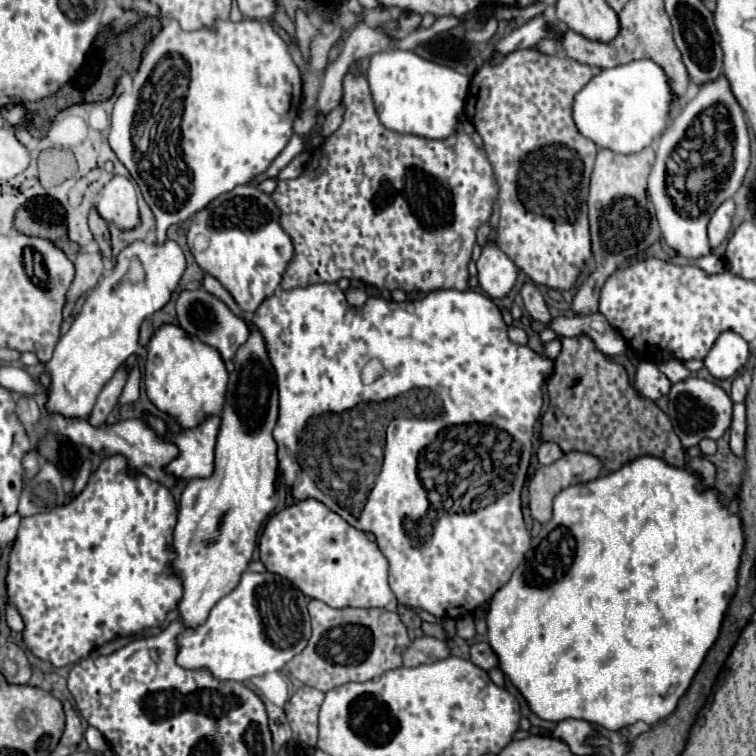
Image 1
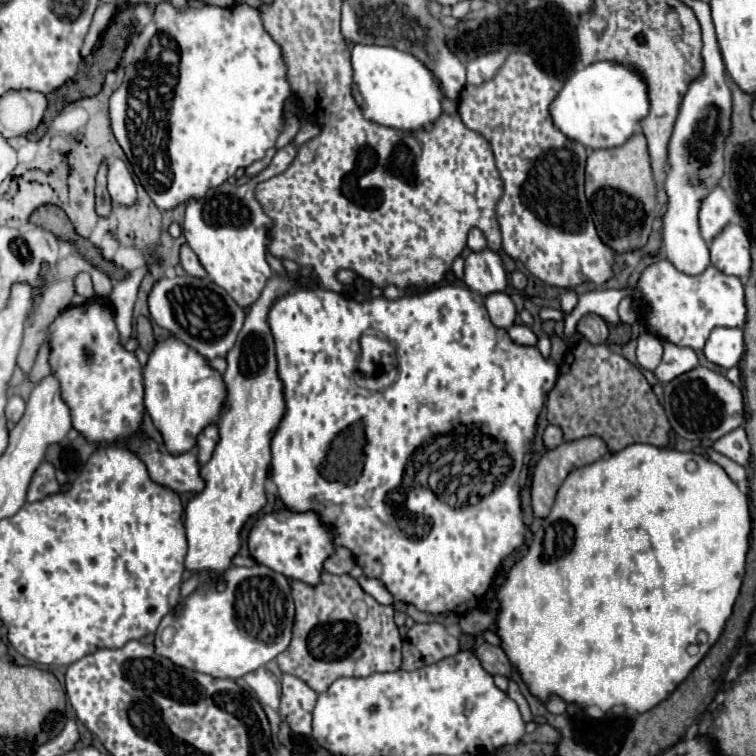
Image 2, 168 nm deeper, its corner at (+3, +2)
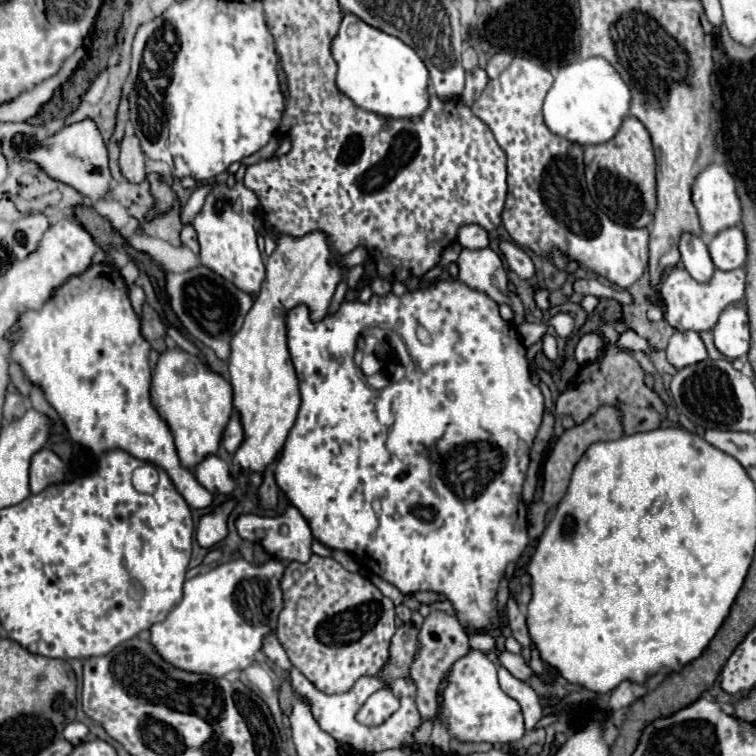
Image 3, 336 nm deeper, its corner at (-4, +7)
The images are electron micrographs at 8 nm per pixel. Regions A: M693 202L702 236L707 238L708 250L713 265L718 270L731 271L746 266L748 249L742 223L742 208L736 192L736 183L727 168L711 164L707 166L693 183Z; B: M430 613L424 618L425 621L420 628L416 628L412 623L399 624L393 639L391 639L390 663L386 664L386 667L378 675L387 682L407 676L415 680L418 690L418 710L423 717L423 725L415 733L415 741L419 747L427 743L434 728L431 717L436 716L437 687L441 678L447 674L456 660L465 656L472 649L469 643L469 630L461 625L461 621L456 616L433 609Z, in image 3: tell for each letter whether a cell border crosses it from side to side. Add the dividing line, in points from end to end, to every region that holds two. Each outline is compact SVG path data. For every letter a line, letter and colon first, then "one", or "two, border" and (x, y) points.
A: two, border (740, 224), (730, 225), (707, 240)
B: two, border (418, 628), (416, 650), (409, 667), (410, 675)

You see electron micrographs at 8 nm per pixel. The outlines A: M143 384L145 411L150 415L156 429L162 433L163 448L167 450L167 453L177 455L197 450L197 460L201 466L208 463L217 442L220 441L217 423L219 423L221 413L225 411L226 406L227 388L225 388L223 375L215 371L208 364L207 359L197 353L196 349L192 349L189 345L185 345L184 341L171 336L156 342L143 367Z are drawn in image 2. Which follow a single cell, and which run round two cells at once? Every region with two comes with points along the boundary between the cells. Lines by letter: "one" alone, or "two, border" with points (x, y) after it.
A: two, border (216, 424), (214, 422), (208, 424), (197, 435), (195, 449)

